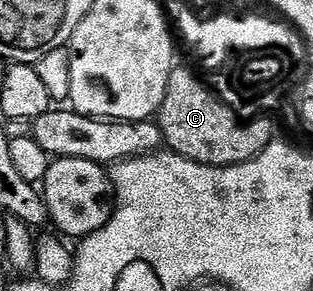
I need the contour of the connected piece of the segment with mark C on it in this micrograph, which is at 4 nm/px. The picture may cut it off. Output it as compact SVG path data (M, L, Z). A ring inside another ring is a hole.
M173 67L170 82L166 86L166 98L158 113L160 133L164 135L164 144L171 151L199 164L225 168L250 162L262 154L266 146L274 143L276 135L267 123L260 121L252 127L239 127L232 120L229 106L223 104L209 85L208 88L190 69Z

